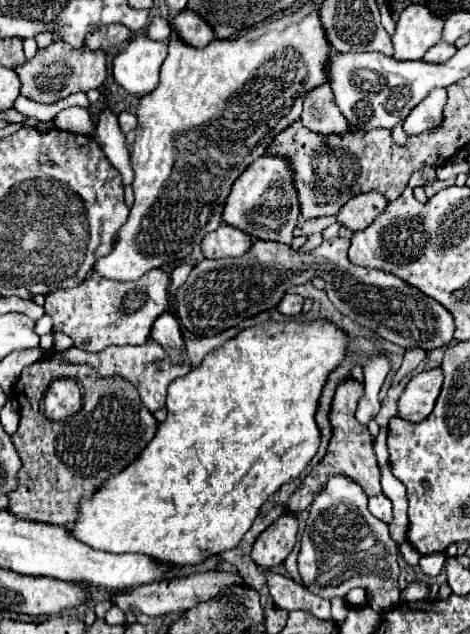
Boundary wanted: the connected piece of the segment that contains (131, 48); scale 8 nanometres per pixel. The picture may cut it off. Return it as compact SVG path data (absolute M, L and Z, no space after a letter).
M144 32L134 36L114 58L114 78L130 94L146 96L156 90L158 72L166 58L166 42L154 42Z

